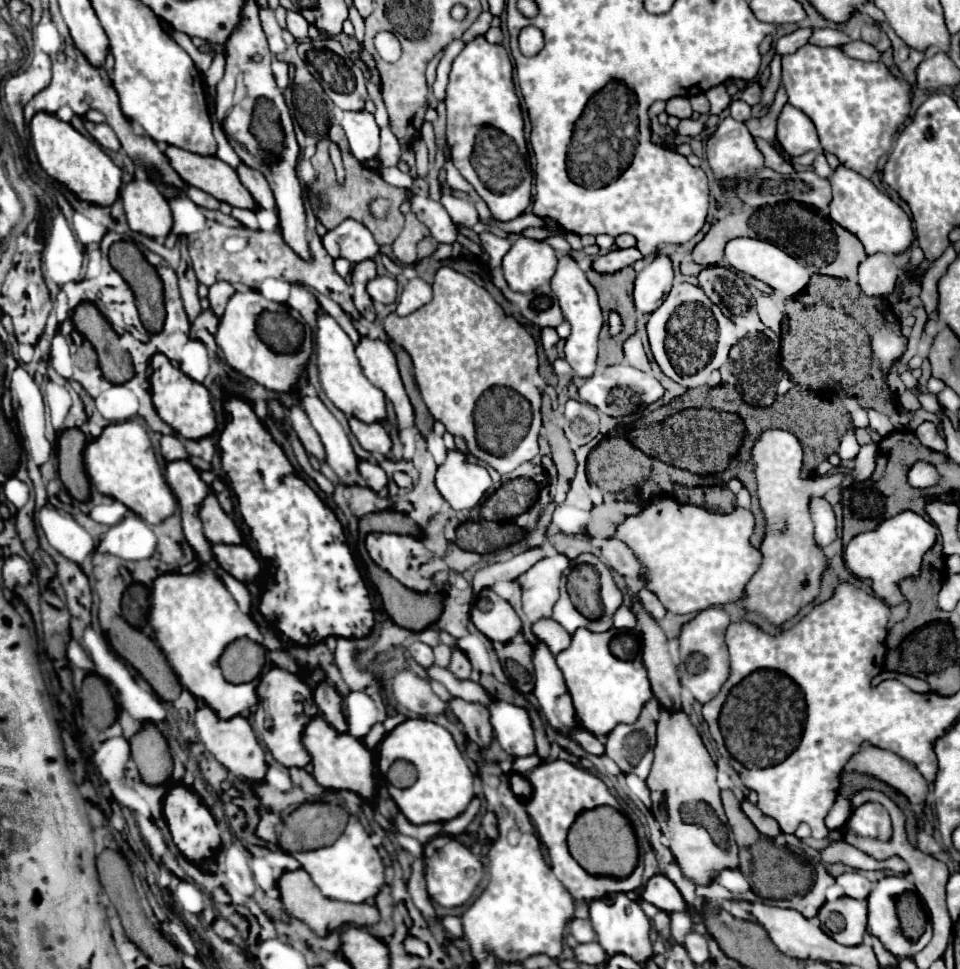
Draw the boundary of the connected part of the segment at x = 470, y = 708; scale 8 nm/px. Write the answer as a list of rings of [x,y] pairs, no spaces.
[[[452,698],[448,702],[450,710],[464,724],[464,734],[470,742],[474,742],[480,750],[484,750],[492,740],[492,724],[488,708],[478,702],[466,702],[462,698]]]

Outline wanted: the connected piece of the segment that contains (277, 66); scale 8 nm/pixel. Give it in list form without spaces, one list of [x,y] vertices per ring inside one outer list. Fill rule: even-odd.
[[[272,60],[272,72],[274,72],[274,78],[276,78],[276,84],[278,84],[278,88],[284,92],[286,90],[286,86],[288,86],[288,64],[284,64],[284,62],[280,62],[280,60]]]

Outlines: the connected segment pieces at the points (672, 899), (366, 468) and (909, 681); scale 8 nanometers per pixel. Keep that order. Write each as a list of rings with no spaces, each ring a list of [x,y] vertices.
[[[656,874],[652,876],[642,892],[642,898],[650,904],[654,904],[656,908],[672,914],[672,912],[682,912],[686,910],[686,904],[678,892],[678,888],[674,888],[674,884],[664,876],[664,874]]]
[[[362,460],[362,462],[358,464],[358,470],[360,470],[362,478],[366,480],[366,486],[372,488],[374,492],[380,492],[380,490],[388,484],[388,476],[386,476],[386,472],[384,472],[376,462]]]
[[[880,672],[874,680],[872,680],[872,686],[878,686],[882,680],[886,678],[896,678],[900,680],[902,684],[906,684],[910,690],[914,692],[928,692],[928,682],[926,680],[920,680],[920,678],[914,678],[914,676],[908,676],[908,674],[900,674],[900,672]]]

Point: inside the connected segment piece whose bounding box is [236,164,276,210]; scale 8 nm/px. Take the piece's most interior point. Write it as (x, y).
(252, 179)

